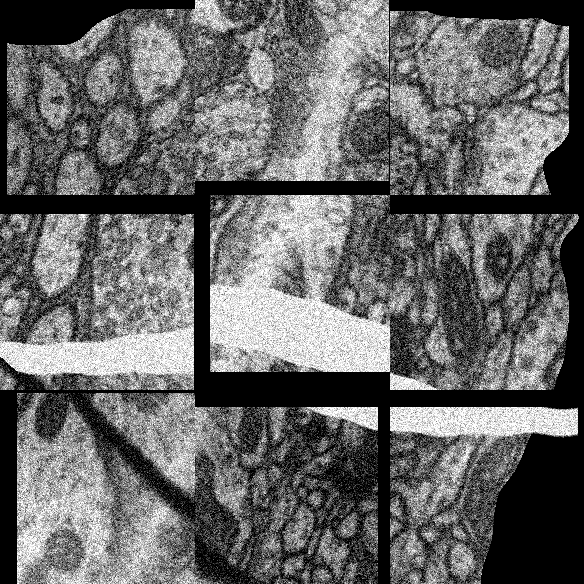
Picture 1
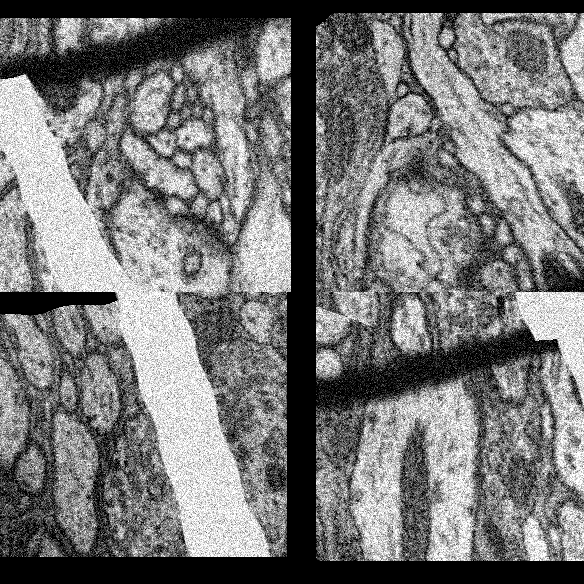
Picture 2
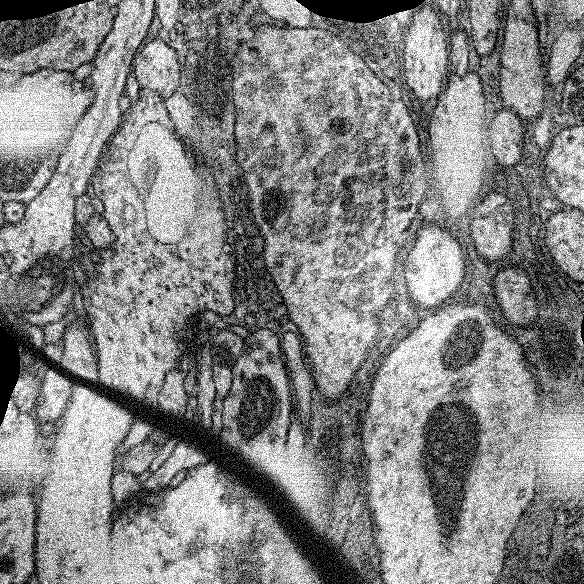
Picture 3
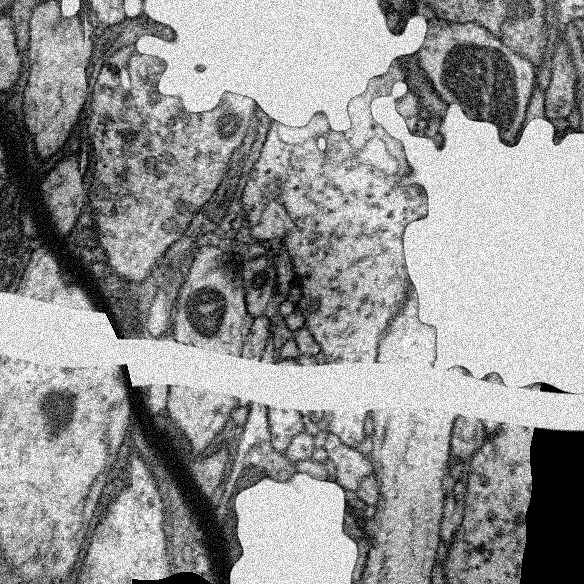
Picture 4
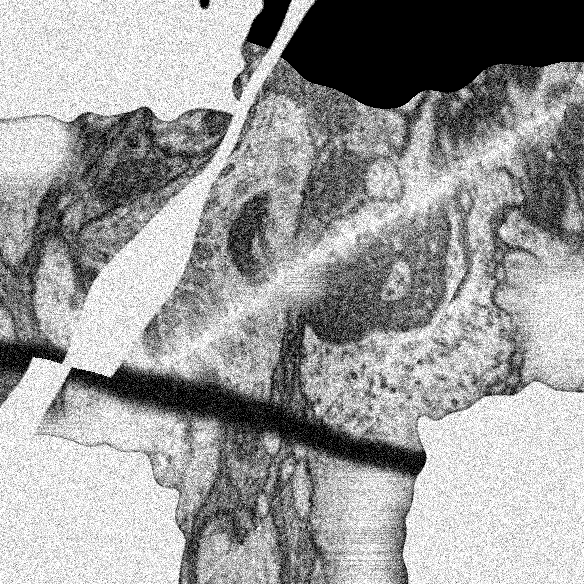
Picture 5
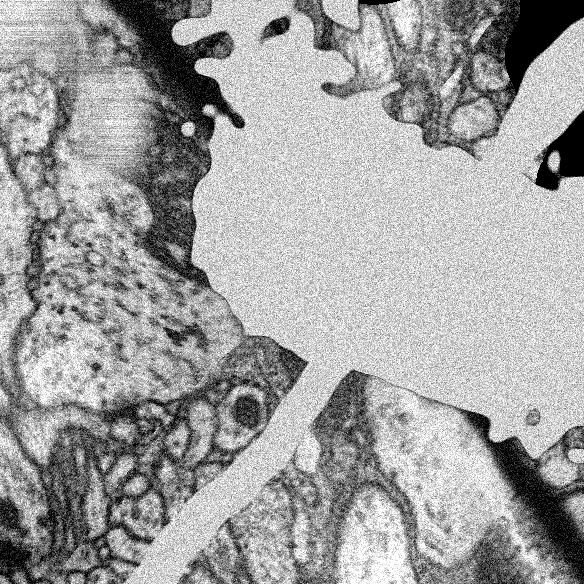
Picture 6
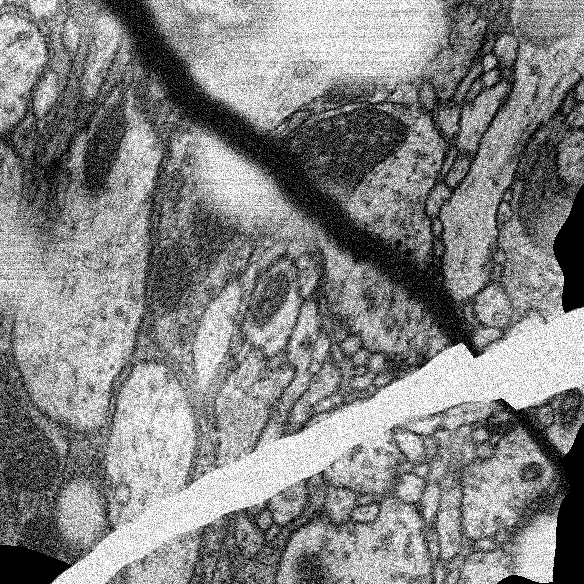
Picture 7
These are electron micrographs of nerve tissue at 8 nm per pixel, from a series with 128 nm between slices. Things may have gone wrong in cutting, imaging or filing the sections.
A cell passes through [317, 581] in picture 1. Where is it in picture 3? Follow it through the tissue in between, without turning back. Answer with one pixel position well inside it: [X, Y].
[139, 460]

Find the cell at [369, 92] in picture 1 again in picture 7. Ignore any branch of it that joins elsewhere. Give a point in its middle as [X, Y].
[404, 95]

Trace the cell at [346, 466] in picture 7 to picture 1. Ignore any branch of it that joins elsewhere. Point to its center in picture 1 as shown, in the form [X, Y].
[298, 532]

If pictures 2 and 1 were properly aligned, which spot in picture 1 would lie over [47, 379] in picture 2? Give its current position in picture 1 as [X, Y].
[59, 108]

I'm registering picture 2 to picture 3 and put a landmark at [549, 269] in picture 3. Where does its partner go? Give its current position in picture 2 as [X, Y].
[362, 343]

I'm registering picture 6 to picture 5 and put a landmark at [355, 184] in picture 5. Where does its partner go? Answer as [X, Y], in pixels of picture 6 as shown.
[169, 94]

